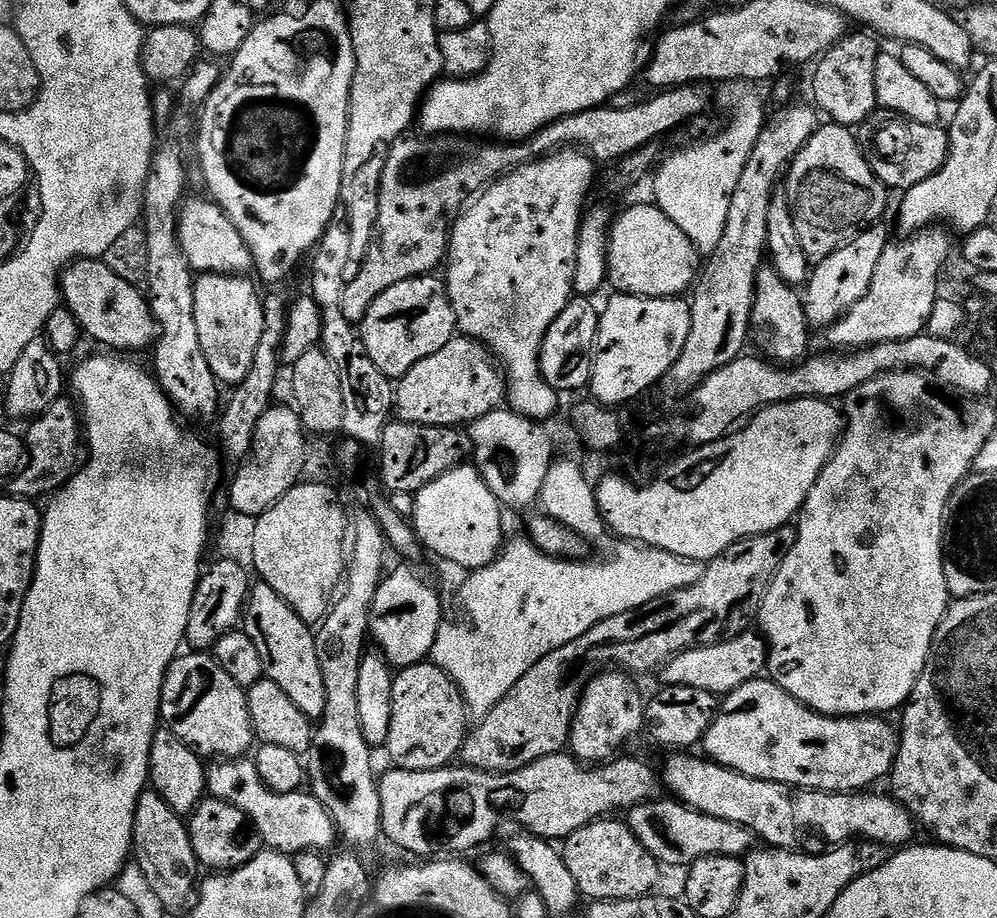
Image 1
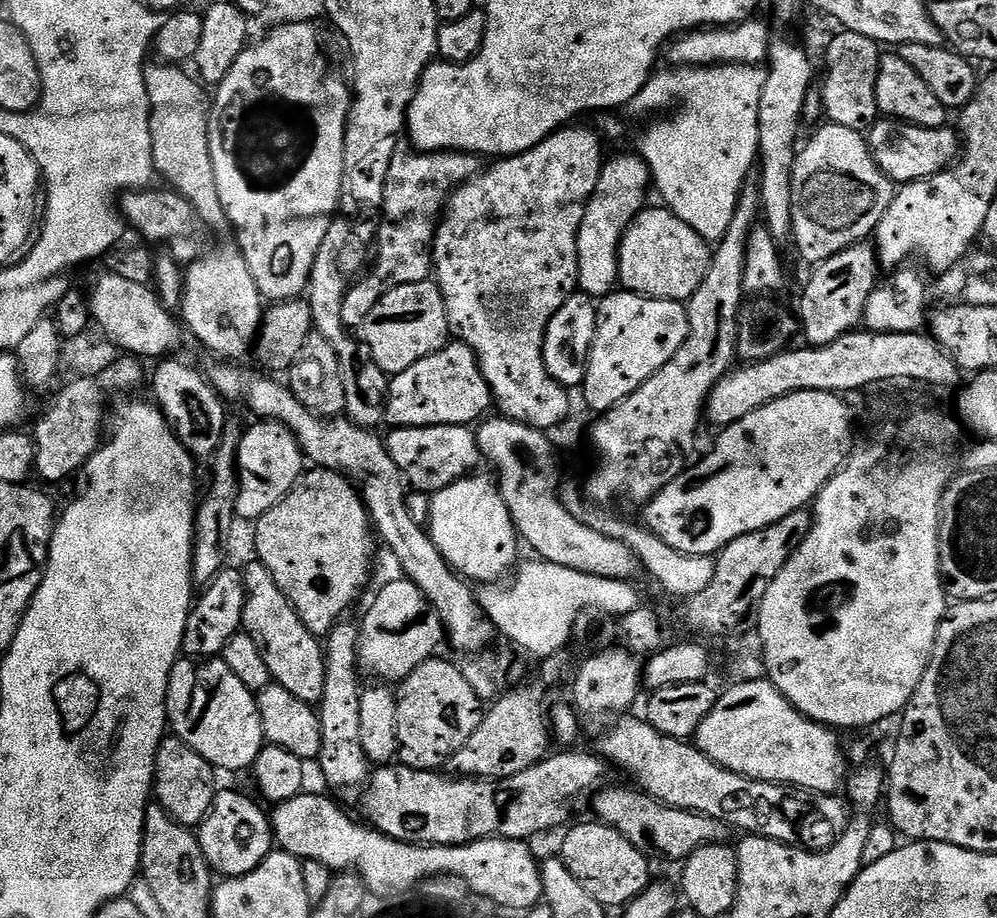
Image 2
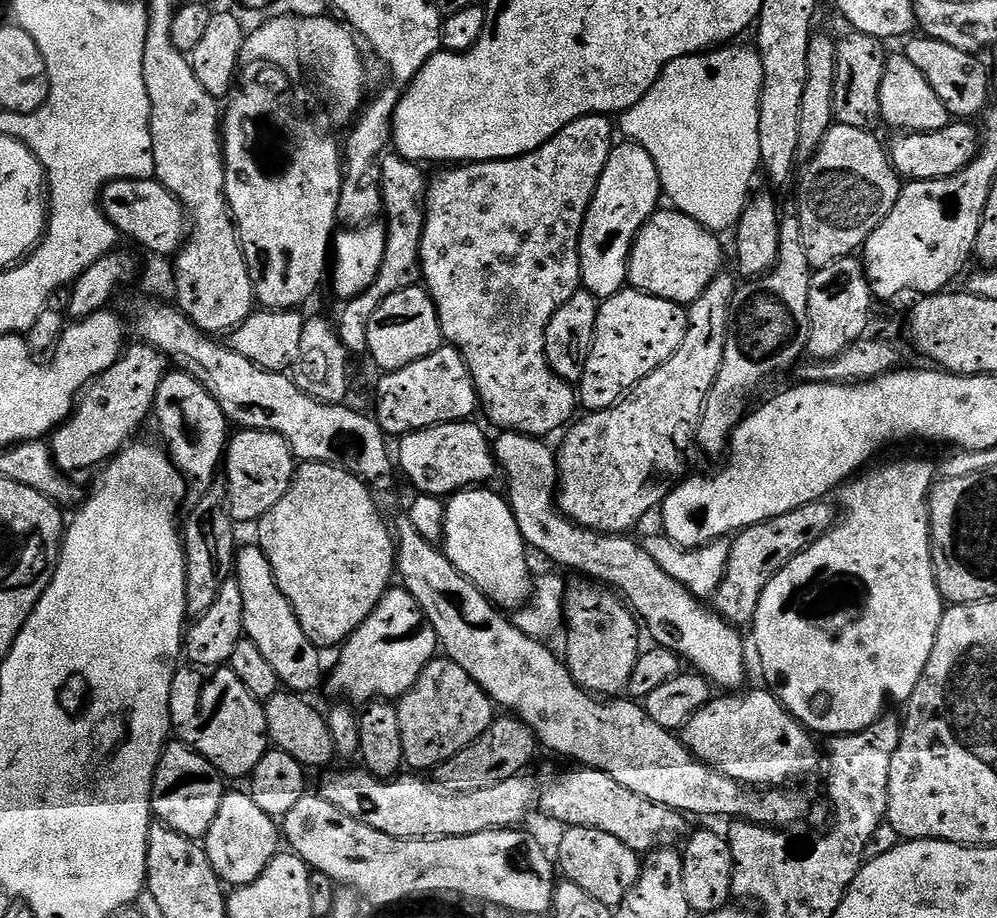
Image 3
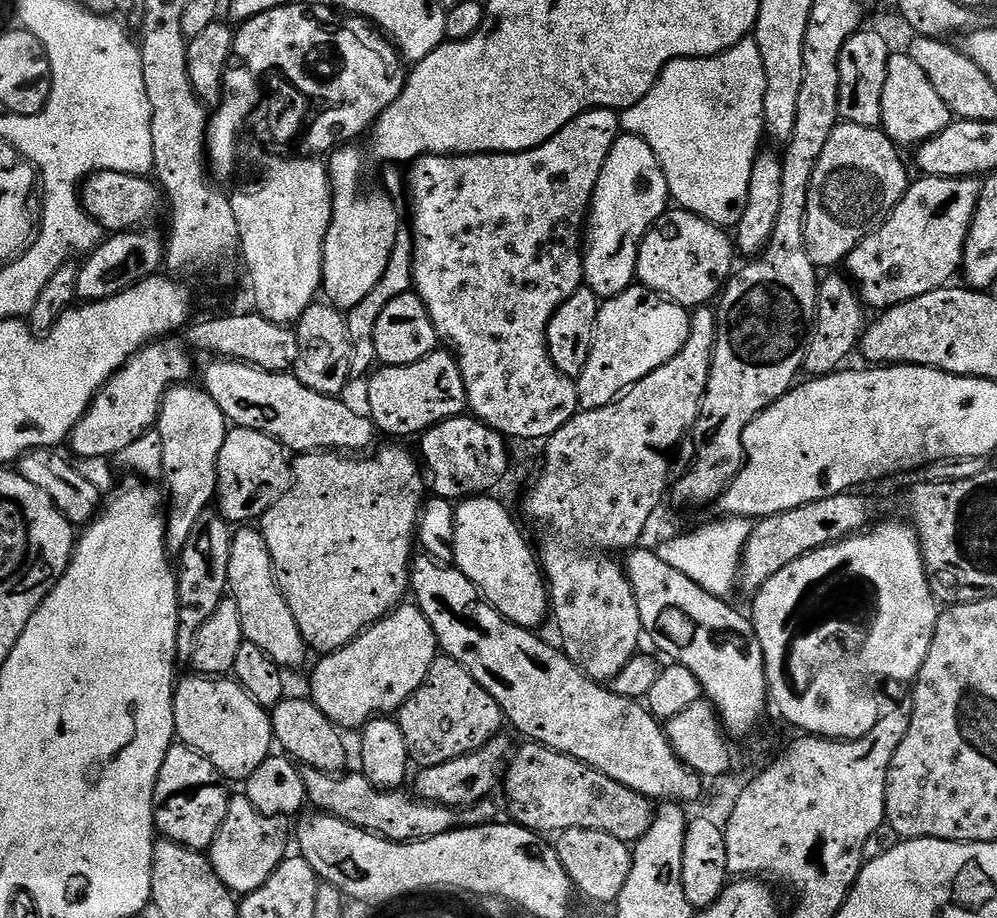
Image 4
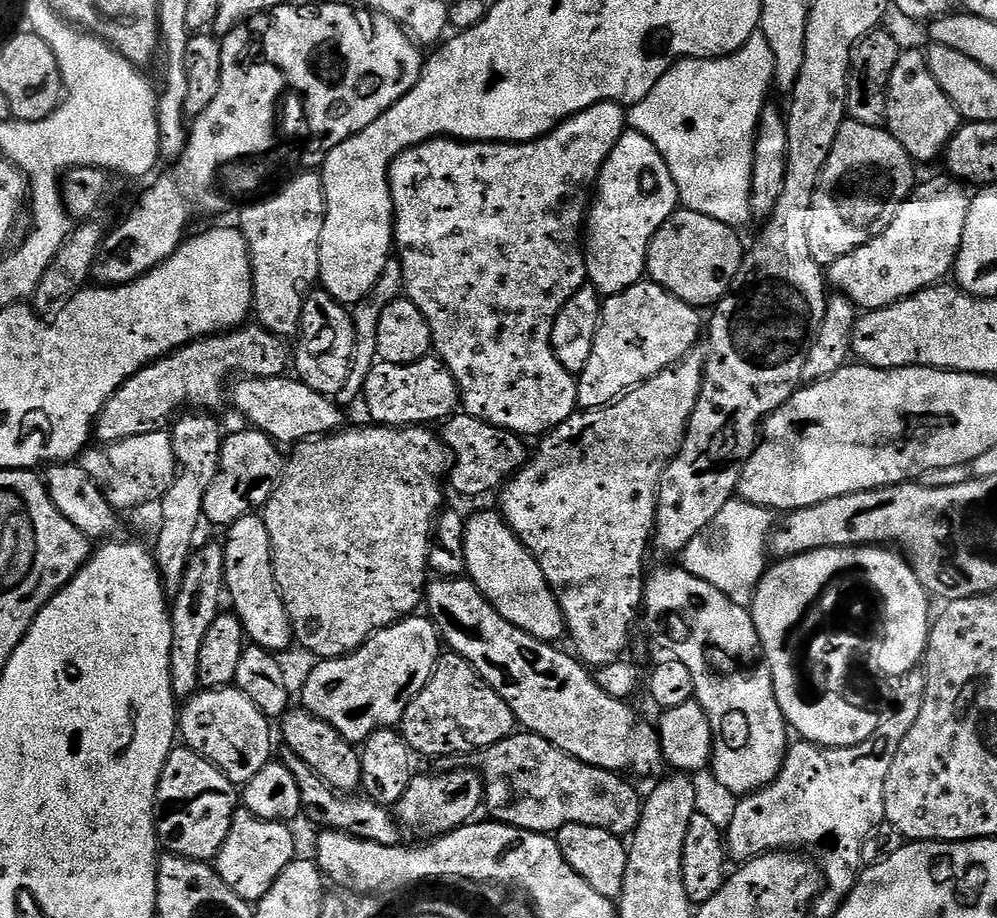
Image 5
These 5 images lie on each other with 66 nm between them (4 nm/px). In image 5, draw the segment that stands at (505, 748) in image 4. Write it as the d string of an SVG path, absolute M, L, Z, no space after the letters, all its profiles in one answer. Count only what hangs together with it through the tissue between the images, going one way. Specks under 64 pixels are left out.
M456 768L453 772L436 772L433 776L413 775L410 786L406 786L406 794L402 794L394 806L394 815L405 829L413 828L424 838L435 838L469 823L483 804L484 777L473 769L471 772L468 768Z

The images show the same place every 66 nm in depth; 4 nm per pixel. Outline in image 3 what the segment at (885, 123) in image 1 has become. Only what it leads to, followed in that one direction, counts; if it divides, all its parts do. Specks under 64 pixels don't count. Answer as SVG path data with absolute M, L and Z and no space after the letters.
M949 122L942 130L896 134L890 143L890 159L897 176L905 181L937 180L962 171L980 151L981 133L972 122Z

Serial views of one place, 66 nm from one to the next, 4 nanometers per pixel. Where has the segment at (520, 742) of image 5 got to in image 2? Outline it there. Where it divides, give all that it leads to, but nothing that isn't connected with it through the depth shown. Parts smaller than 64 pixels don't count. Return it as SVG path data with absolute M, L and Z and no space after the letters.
M601 787L591 797L592 808L596 811L595 819L601 824L616 828L618 834L622 834L622 838L626 838L626 842L633 844L639 852L651 854L653 857L654 855L665 856L668 860L683 862L703 844L714 844L725 839L725 825L714 818L697 812L687 812L681 808L672 808L635 787L632 787L633 789L608 787Z

